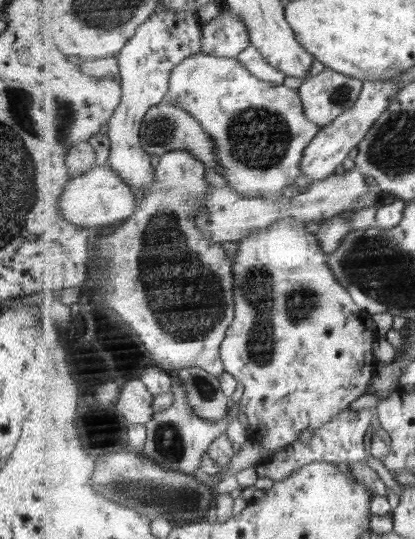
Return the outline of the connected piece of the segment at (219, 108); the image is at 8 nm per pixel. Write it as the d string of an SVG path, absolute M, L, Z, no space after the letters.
M202 51L184 60L172 71L167 101L178 103L180 108L192 113L207 133L217 141L217 155L223 168L222 176L232 190L243 198L285 198L288 189L301 175L301 160L305 149L323 128L306 117L299 89L286 85L274 86L250 73L238 58L216 57Z

